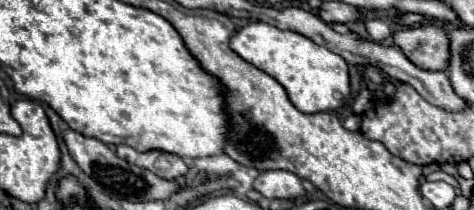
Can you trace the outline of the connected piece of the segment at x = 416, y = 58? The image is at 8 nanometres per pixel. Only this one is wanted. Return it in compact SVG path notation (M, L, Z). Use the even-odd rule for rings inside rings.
M420 24L416 28L402 28L394 32L392 38L406 58L418 68L446 70L446 62L450 62L450 40L442 28L434 24Z

